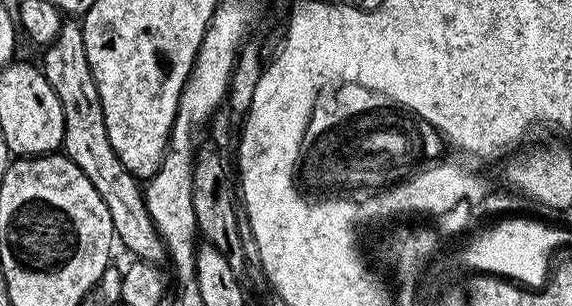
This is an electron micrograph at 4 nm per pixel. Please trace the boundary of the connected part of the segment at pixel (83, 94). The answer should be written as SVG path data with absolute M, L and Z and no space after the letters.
M75 21L64 22L58 37L52 43L46 44L44 51L47 52L43 55L41 70L49 85L53 85L63 110L62 154L68 155L73 165L77 165L77 169L81 169L81 173L89 177L101 201L105 201L105 209L109 209L109 217L113 217L115 239L123 242L124 249L132 251L135 259L162 264L167 259L167 251L143 201L144 188L140 180L130 175L125 165L121 165L117 153L113 153L113 145L109 145L105 113L101 109L101 97L97 93L93 73L89 69L82 26Z

